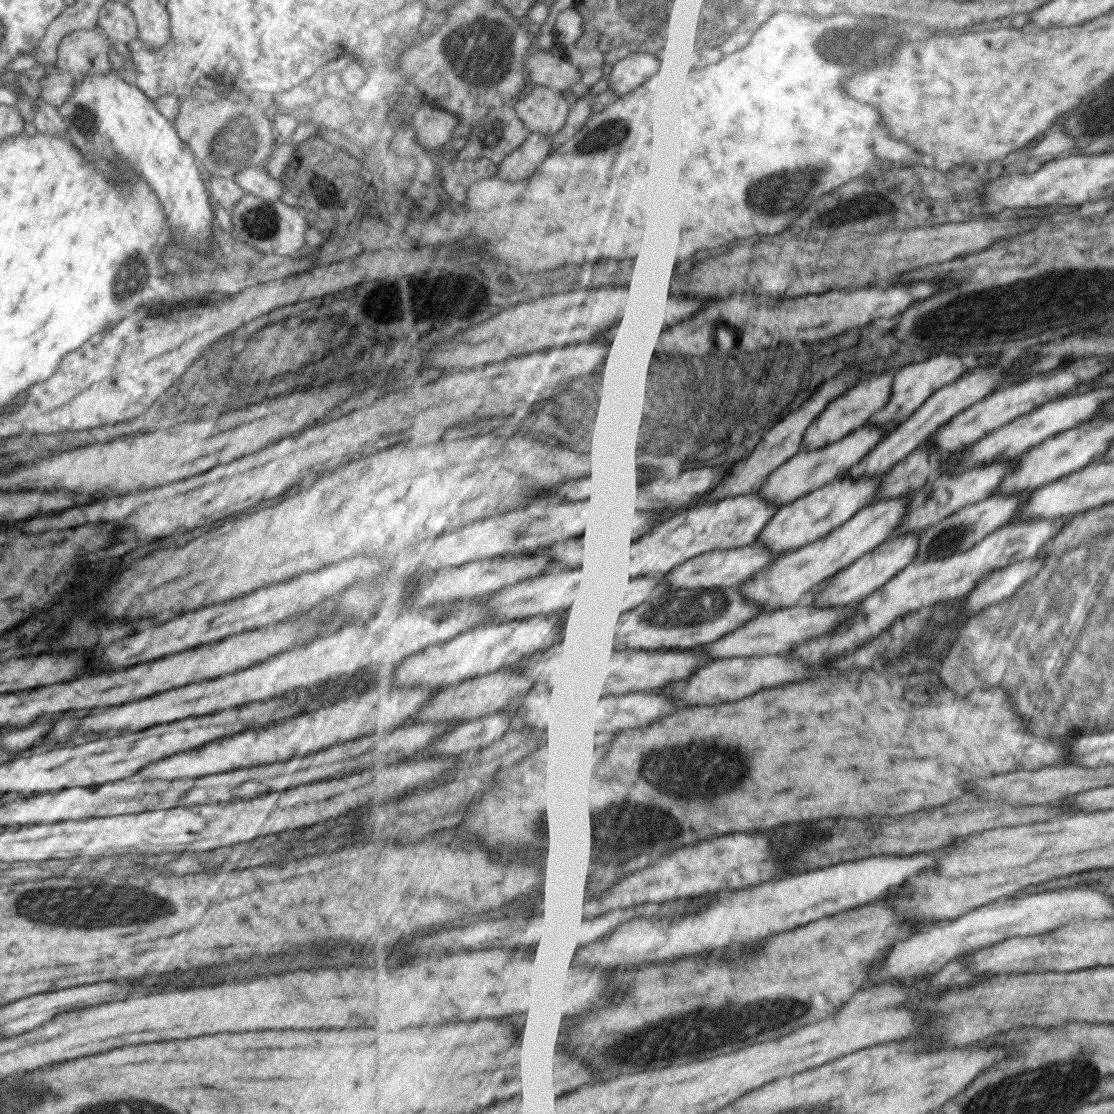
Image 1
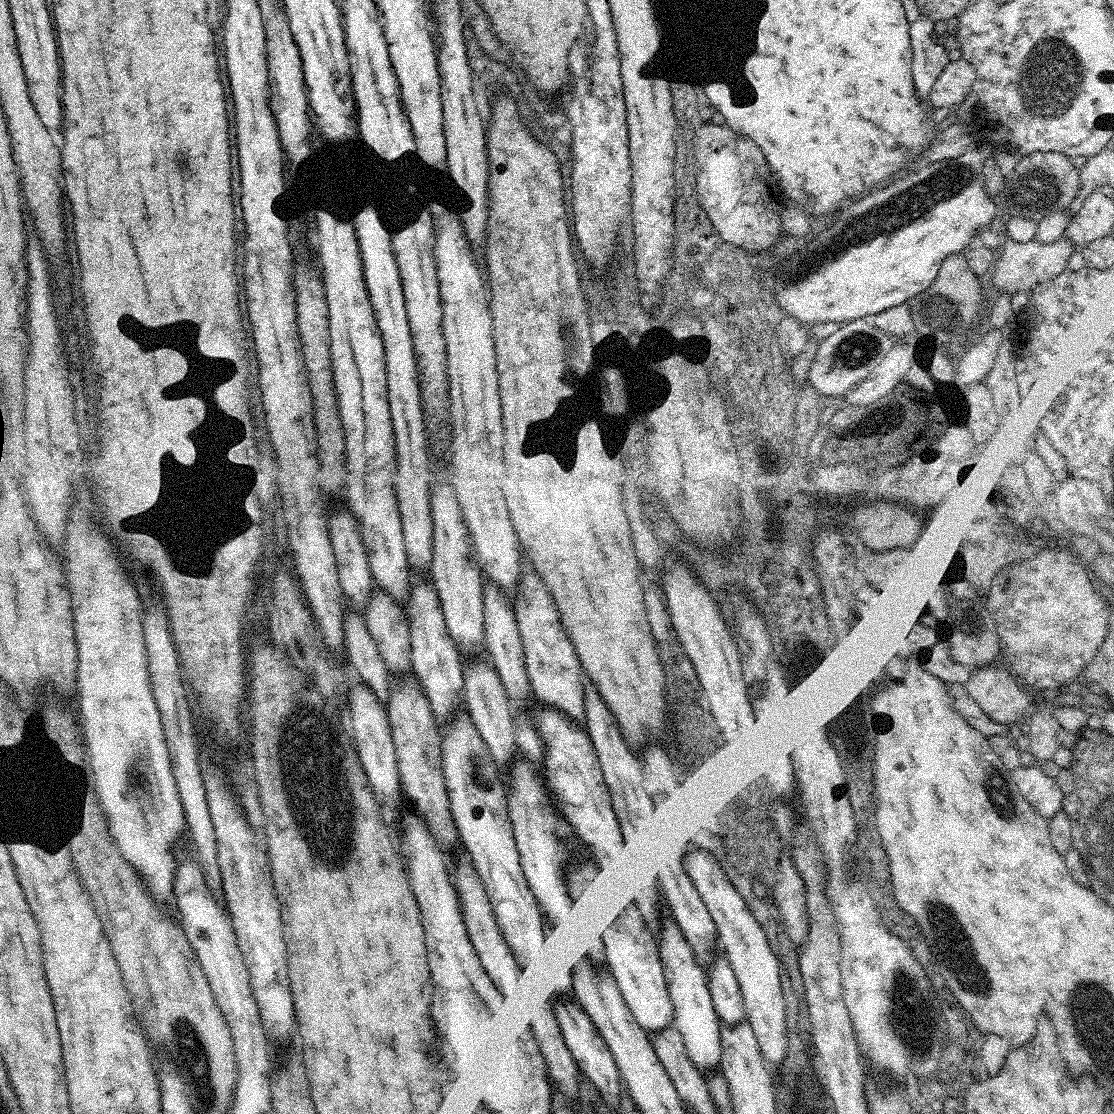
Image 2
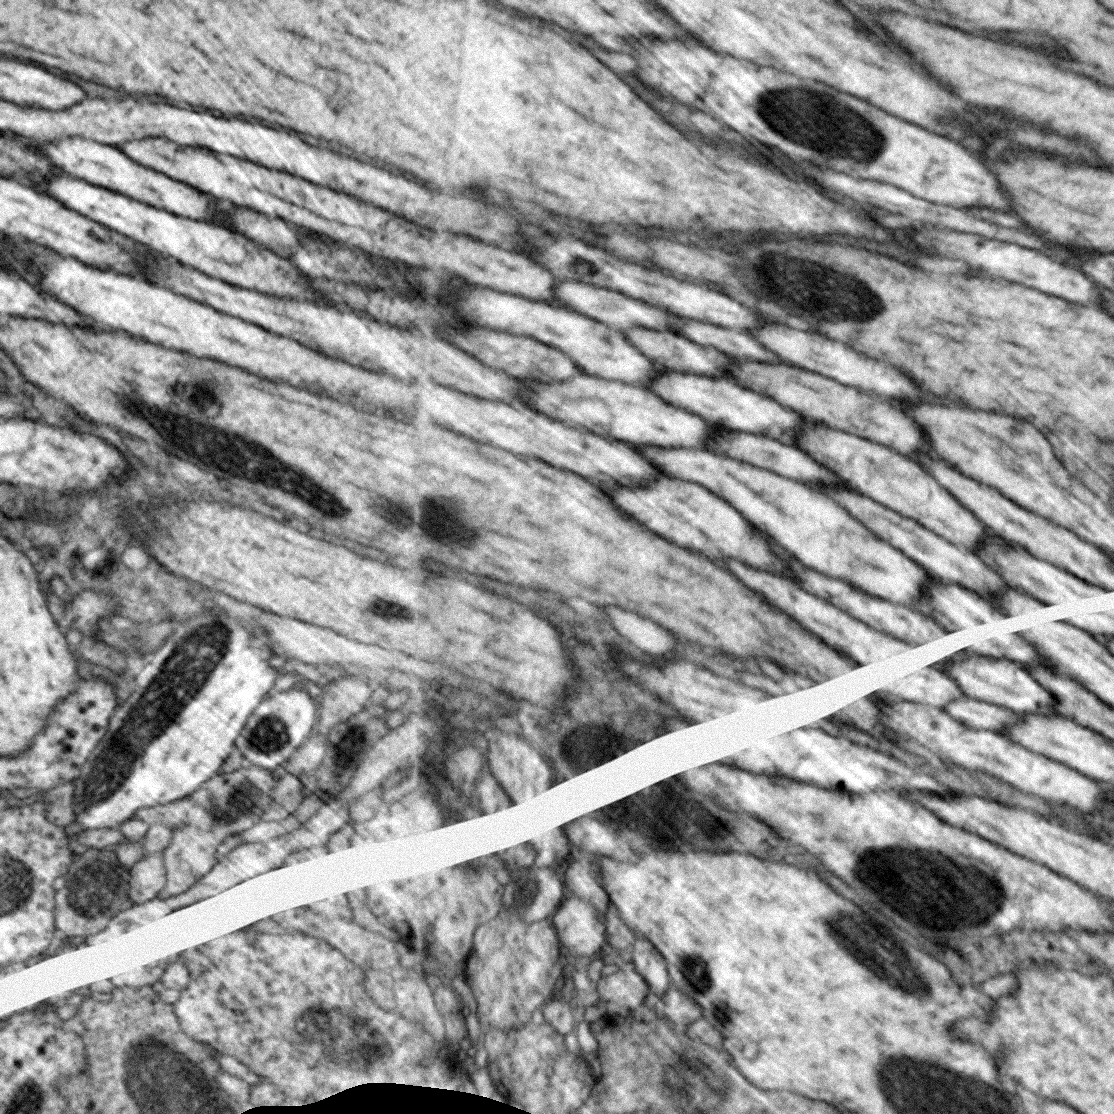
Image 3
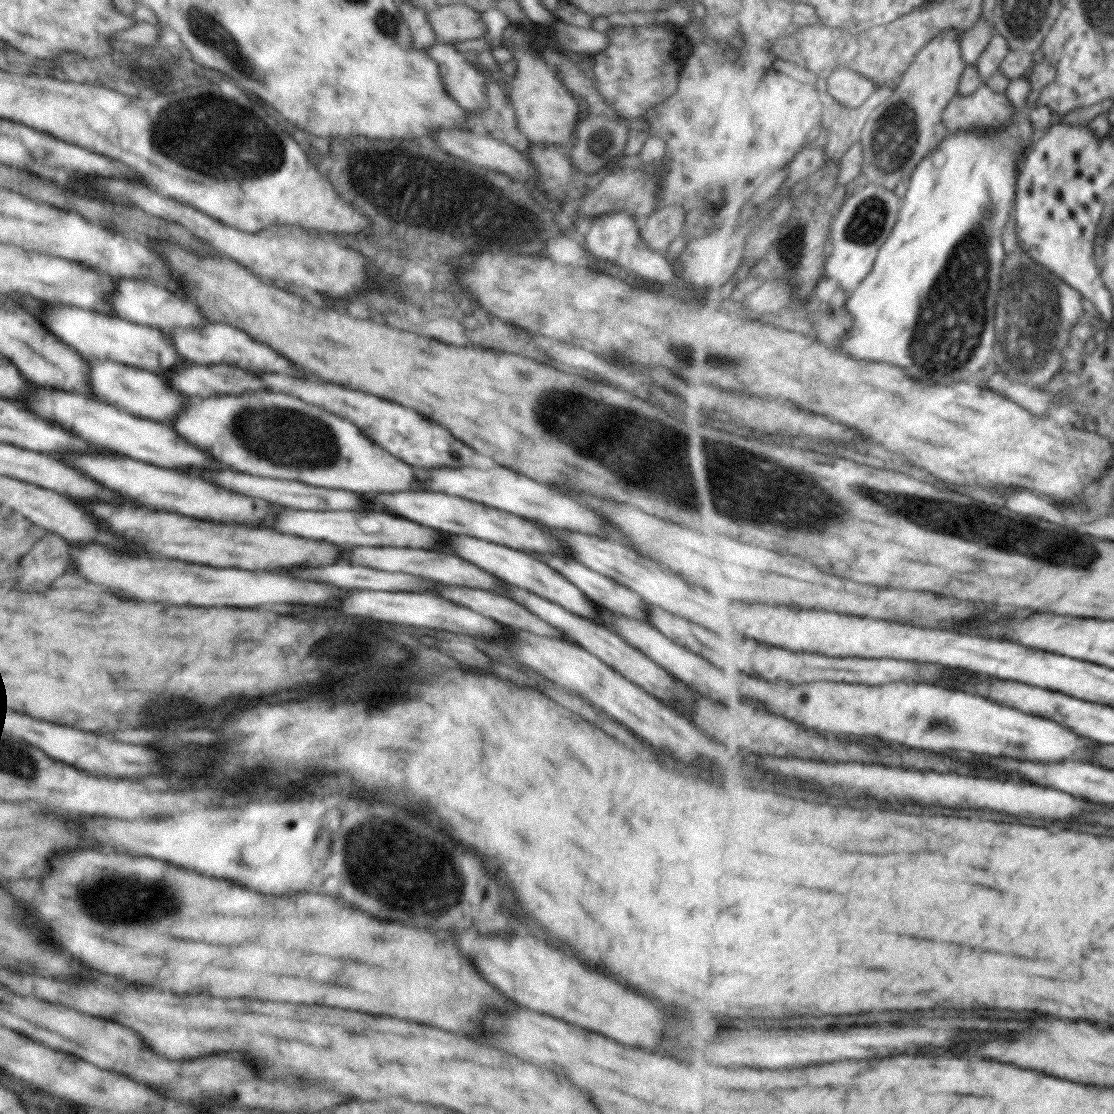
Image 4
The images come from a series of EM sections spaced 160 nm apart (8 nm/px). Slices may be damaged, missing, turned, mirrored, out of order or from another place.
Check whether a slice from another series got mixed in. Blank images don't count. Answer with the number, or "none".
none

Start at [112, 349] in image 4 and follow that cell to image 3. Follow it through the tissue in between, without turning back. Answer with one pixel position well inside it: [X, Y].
[1006, 682]

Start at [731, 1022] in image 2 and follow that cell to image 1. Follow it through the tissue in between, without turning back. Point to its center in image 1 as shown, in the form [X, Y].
[855, 409]

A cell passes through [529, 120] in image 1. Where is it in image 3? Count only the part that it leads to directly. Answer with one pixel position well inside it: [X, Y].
[582, 932]

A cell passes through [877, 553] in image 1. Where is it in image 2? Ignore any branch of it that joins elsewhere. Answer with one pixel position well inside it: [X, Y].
[590, 1054]

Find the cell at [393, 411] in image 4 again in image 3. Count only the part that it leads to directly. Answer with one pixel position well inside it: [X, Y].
[689, 513]

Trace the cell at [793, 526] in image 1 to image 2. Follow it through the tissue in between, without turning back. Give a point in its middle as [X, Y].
[631, 952]

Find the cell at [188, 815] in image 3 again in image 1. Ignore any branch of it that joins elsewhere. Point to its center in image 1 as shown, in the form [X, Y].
[223, 136]

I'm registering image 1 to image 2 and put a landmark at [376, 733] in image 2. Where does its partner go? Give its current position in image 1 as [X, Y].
[673, 701]

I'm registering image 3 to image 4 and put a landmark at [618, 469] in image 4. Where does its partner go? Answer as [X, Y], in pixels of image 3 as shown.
[500, 500]

